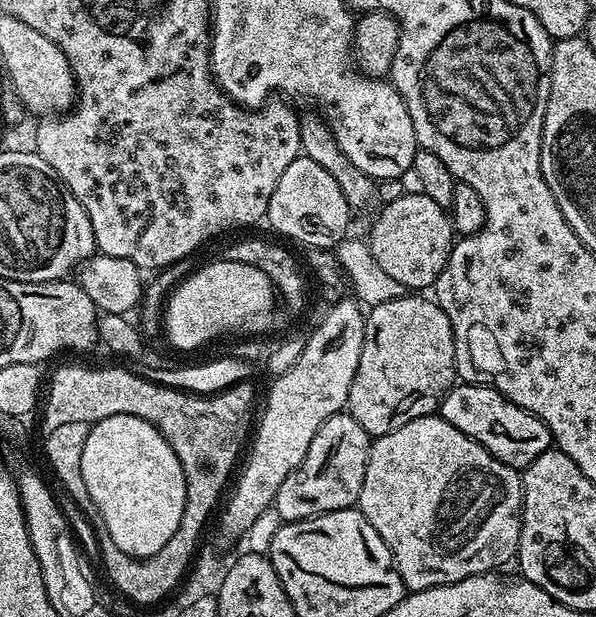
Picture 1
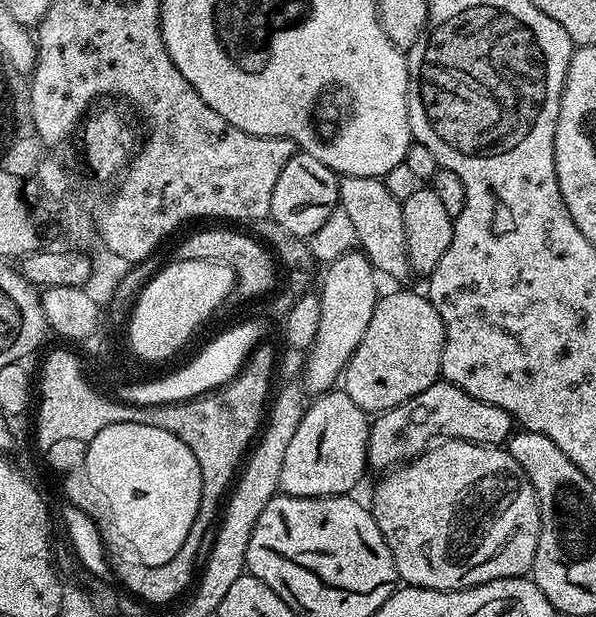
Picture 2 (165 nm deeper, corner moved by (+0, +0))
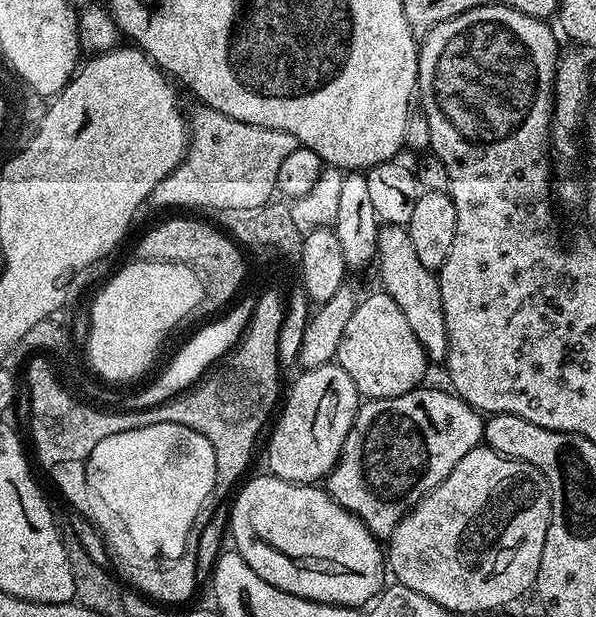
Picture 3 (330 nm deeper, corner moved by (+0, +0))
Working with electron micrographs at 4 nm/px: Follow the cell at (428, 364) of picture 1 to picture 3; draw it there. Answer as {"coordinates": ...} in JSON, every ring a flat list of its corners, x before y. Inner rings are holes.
{"coordinates":[[375,290,357,303,346,330,342,330,342,342,338,342,335,363,340,365,354,382,361,397,369,400,385,400,412,392,425,383,430,361,418,342,406,314,398,310,398,302,383,290]]}

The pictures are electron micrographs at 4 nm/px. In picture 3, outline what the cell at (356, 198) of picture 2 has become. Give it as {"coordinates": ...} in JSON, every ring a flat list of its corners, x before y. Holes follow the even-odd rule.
{"coordinates":[[398,224,381,227,375,263,380,264,379,287,387,296,394,298,394,302,398,302,398,310,406,314,406,322,410,322,410,330,414,330,429,361,447,361,448,335,446,334,446,314,442,314,440,281,433,269,422,266,417,252,414,251,414,242,410,242,407,227]]}

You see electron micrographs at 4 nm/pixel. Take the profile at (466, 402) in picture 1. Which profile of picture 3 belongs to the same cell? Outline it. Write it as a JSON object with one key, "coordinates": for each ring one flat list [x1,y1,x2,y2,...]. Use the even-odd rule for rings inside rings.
{"coordinates":[[421,386,415,388,412,392,407,392,394,398,386,398,385,400,365,399,361,403,360,409,356,412,354,422,350,426,350,434,346,434,346,442,342,446,338,462,326,477,326,491,328,495,333,496,345,510,359,518,378,538,391,536,392,531,398,526,398,522,402,522,402,518,416,507,416,504,423,496,429,496,448,477,450,470,454,470,454,466,458,466,458,462,462,462,462,458,466,458,466,454,470,454,476,448,481,447,484,438,485,417,481,413,470,407,461,396,457,396,451,390,443,392,440,388,428,387]]}

